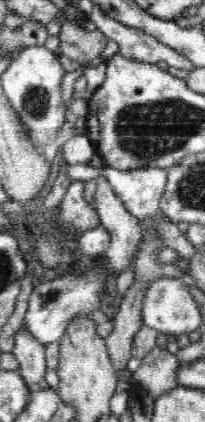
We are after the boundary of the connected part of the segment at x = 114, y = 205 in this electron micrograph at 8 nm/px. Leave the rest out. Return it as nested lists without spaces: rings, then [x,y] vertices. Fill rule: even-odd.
[[[106,177],[96,178],[93,195],[101,226],[111,236],[110,246],[105,250],[113,275],[119,276],[133,260],[138,242],[142,239],[142,227],[125,204],[115,195]]]

